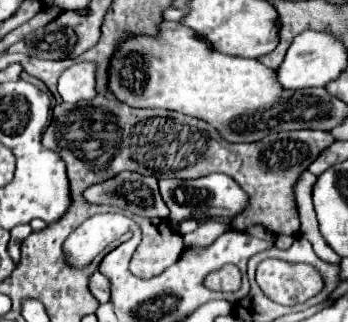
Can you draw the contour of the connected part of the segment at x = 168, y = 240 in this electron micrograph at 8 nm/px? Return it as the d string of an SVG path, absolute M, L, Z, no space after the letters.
M134 216L141 228L141 244L137 246L129 270L137 278L159 276L184 250L183 238L171 230L168 220Z

